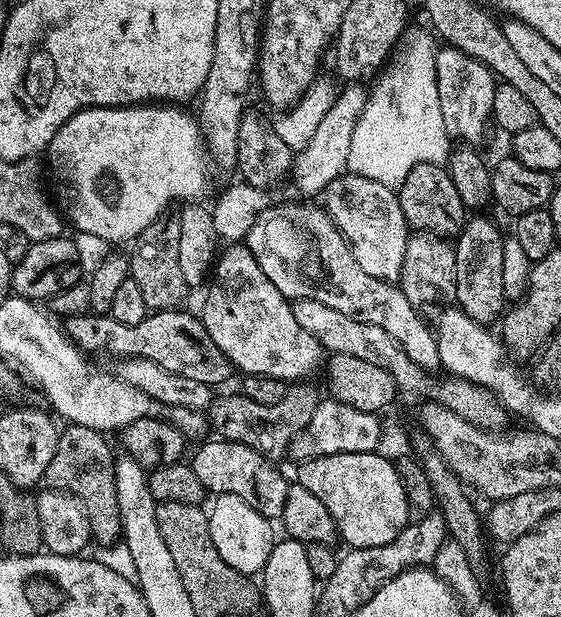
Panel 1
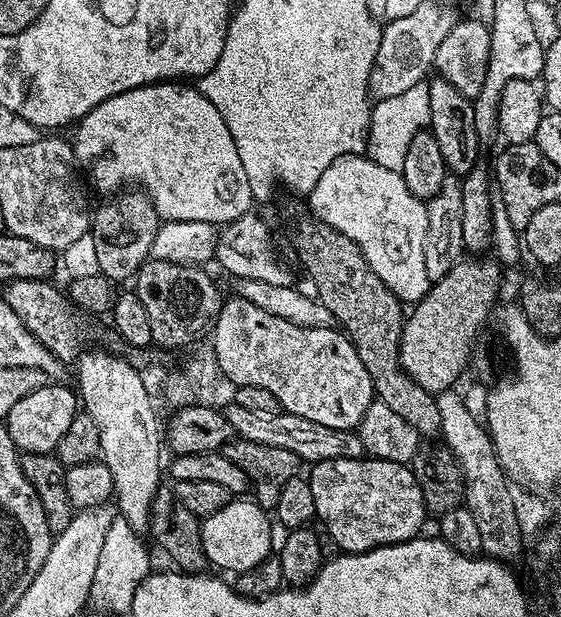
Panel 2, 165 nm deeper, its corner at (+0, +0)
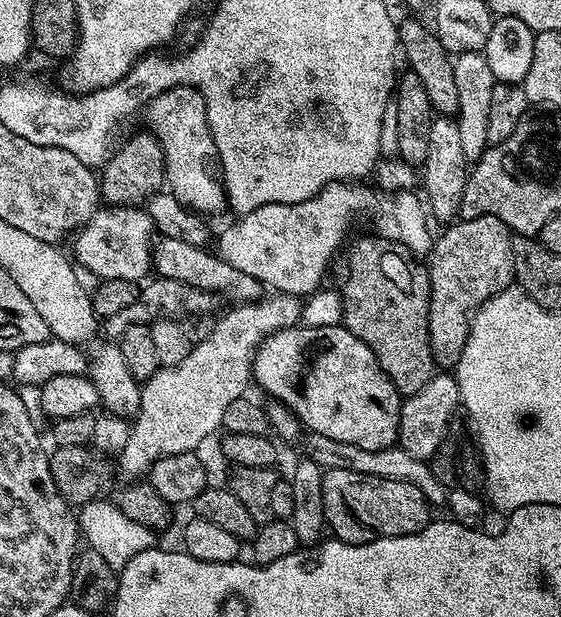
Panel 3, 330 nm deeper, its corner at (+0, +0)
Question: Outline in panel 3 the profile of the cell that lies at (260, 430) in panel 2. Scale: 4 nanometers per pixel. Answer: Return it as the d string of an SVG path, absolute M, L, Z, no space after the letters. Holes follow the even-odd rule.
M312 434L307 438L309 439L307 459L313 460L322 470L353 470L355 473L390 478L392 481L408 481L423 490L423 496L428 500L429 505L443 507L447 503L447 487L438 482L431 465L425 460L413 458L399 446L386 450L362 450L362 446L350 446L350 442L334 442L334 438L325 436Z

